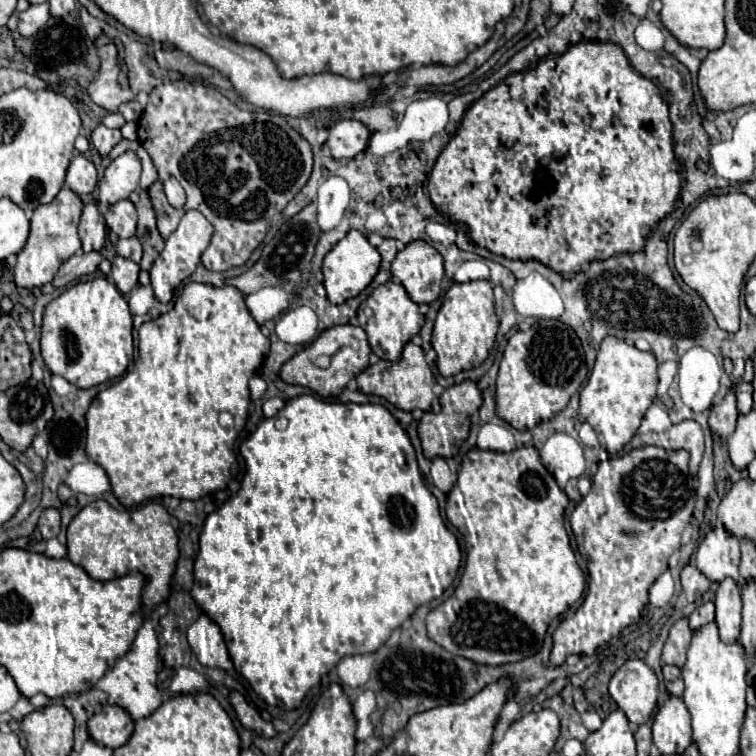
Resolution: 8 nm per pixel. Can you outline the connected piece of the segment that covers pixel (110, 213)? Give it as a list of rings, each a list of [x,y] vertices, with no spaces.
[[[120,200],[104,212],[104,220],[106,220],[108,228],[112,232],[116,232],[120,238],[130,238],[136,232],[138,212],[130,200]]]

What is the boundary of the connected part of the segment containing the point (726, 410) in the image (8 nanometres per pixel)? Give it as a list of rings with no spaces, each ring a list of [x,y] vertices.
[[[730,388],[724,396],[724,400],[716,406],[712,406],[710,410],[710,428],[714,434],[718,434],[720,438],[728,438],[734,432],[736,426],[736,418],[738,418],[738,408],[736,408],[736,396],[734,396],[734,388]]]

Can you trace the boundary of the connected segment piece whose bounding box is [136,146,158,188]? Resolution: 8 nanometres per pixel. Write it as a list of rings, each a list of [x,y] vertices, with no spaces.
[[[142,146],[136,150],[136,154],[138,154],[140,162],[142,162],[142,180],[140,180],[140,186],[142,186],[142,188],[148,188],[148,186],[158,178],[158,176],[156,176],[156,170],[154,170],[154,164],[152,164],[148,152],[146,152]]]

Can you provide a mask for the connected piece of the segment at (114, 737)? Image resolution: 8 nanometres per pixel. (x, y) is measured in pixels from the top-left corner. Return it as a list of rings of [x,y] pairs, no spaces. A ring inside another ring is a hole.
[[[102,704],[100,712],[88,720],[88,732],[98,744],[118,748],[132,736],[134,720],[122,706]]]

